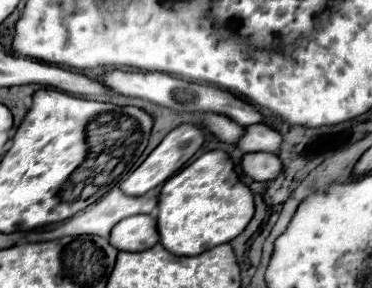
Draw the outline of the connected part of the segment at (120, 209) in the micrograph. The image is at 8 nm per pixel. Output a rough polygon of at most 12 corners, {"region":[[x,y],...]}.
{"region":[[113,186],[101,200],[27,242],[103,236],[127,216],[155,212],[157,198]]}

